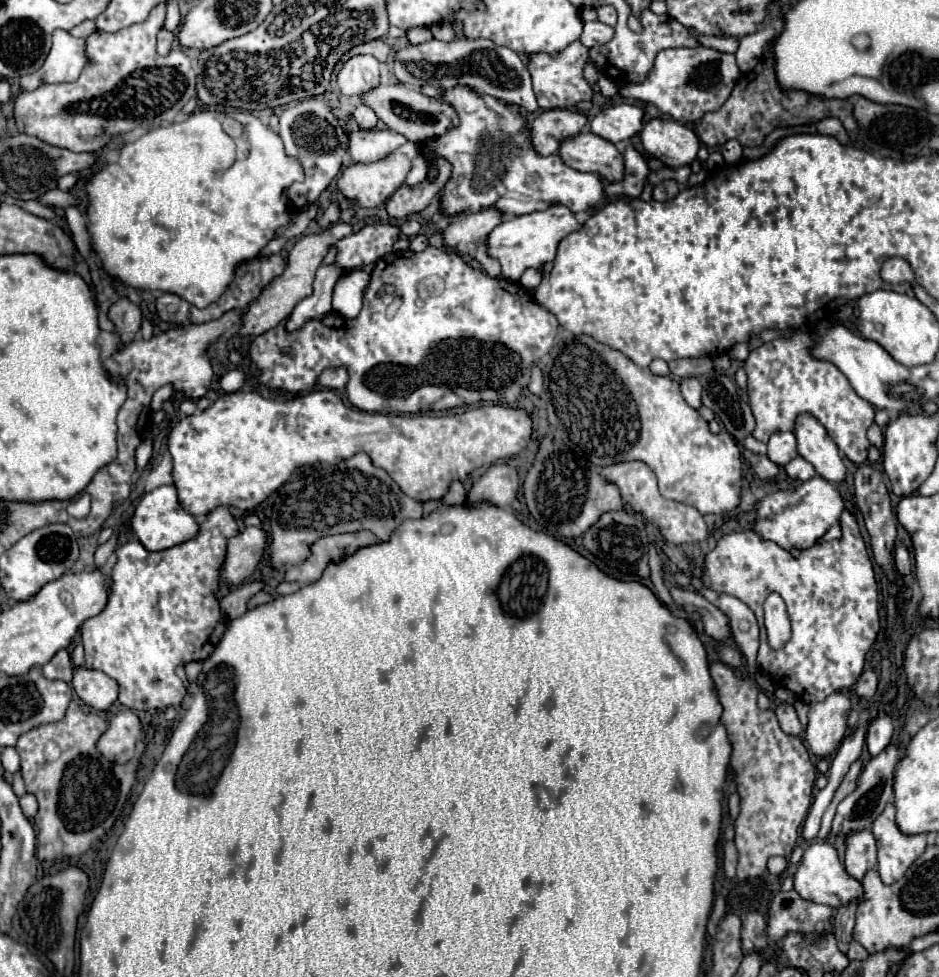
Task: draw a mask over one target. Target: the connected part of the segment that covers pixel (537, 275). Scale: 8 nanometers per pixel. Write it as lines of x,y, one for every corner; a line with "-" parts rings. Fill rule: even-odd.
527,269
527,271
521,275
519,283
521,283
523,287
527,287
527,289
535,289
535,287
541,283
541,271
539,271
539,269

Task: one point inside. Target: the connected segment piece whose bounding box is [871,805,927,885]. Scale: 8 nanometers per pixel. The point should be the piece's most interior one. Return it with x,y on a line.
896,852

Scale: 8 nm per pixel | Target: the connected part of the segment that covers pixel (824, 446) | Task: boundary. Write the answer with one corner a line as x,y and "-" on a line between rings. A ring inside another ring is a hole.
799,415
795,425
795,437
799,455
815,467
817,475
831,483
841,483
845,479
847,471
841,461
839,449
815,417

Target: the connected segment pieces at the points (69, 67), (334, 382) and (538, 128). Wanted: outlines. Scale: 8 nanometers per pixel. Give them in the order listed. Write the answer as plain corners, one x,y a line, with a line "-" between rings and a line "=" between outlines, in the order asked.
57,29
53,33
53,47
45,61
45,65
33,73
21,77
23,89
35,89
41,83
63,83
63,81
75,81
85,67
85,41
71,37
67,31
=
337,367
337,369
325,369
319,377
319,385
327,387
327,389
343,389
349,381
349,375
343,367
=
551,109
537,115
537,119
527,127
531,133
533,149
539,155
553,155
557,153
561,141
581,133
585,123
587,119
575,109

